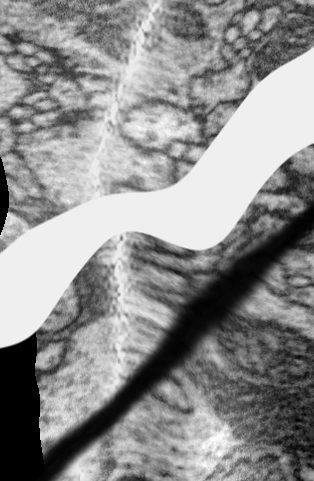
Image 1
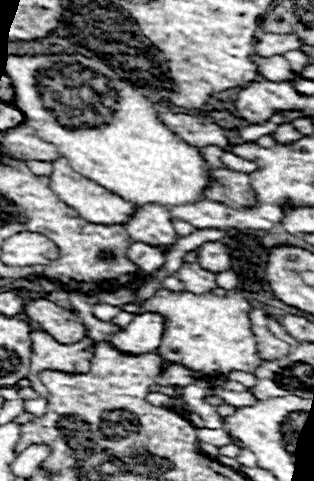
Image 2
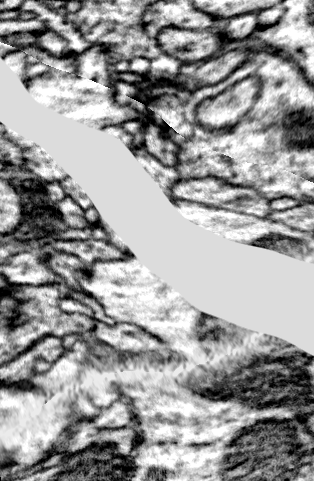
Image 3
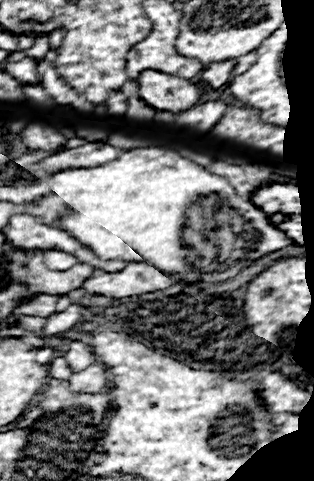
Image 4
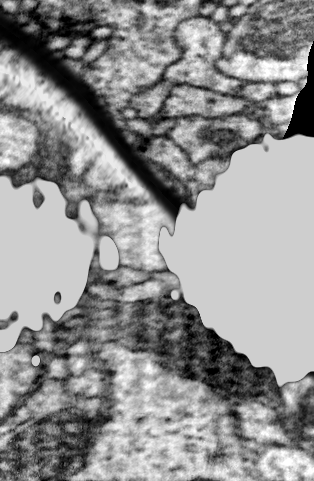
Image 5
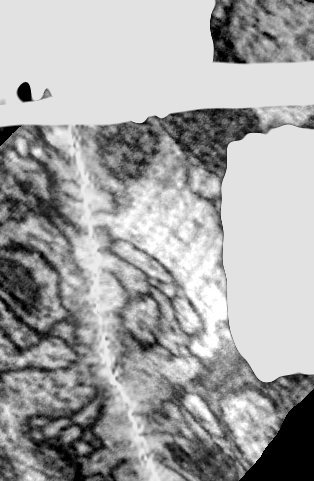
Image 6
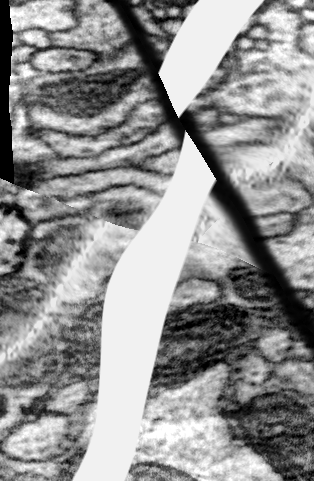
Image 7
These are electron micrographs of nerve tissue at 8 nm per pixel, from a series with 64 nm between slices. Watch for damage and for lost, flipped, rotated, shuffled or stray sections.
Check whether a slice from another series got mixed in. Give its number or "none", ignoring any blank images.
none

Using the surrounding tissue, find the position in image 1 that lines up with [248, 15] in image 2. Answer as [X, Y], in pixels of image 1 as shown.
[124, 466]

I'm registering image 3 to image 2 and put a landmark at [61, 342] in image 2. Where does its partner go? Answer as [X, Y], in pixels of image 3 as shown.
[168, 25]

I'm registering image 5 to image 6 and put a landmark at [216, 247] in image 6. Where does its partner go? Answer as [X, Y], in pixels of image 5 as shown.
[124, 249]

